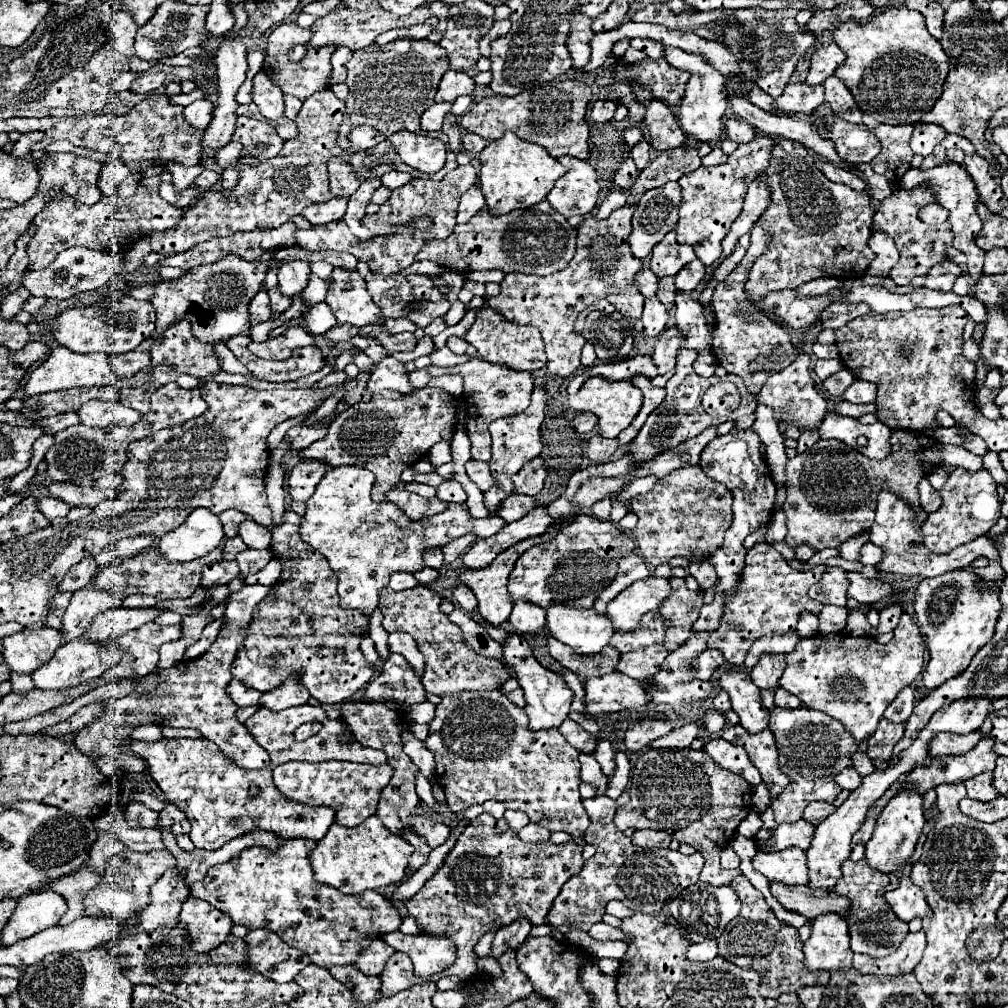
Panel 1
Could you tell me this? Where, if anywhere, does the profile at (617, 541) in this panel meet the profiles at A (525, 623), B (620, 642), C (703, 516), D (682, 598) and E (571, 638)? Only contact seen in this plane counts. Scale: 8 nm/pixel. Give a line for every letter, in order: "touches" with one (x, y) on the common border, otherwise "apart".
A: touches (531, 602)
B: apart
C: touches (634, 541)
D: apart
E: touches (568, 607)

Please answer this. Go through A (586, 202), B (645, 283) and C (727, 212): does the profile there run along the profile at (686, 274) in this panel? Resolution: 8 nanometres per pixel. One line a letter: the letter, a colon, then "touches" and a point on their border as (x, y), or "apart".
A: apart
B: apart
C: touches (700, 262)

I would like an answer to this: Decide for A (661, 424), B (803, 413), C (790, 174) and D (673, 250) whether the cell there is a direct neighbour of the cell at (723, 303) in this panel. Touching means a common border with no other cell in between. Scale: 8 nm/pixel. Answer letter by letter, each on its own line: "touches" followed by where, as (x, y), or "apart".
A: touches (743, 383)
B: touches (778, 372)
C: touches (755, 260)
D: apart

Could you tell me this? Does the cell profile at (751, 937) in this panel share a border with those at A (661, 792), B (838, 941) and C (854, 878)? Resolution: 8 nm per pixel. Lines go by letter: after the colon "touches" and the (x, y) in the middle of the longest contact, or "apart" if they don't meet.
A: touches (734, 878)
B: touches (803, 957)
C: apart

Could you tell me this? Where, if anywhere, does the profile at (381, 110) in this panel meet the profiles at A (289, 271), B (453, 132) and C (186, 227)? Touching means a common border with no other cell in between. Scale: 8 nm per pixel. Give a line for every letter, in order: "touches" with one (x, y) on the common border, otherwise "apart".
A: apart
B: touches (448, 141)
C: touches (338, 130)

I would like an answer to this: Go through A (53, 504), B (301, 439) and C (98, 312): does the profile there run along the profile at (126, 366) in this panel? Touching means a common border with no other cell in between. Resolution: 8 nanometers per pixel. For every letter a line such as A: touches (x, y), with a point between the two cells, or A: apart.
A: apart
B: apart
C: touches (132, 349)

